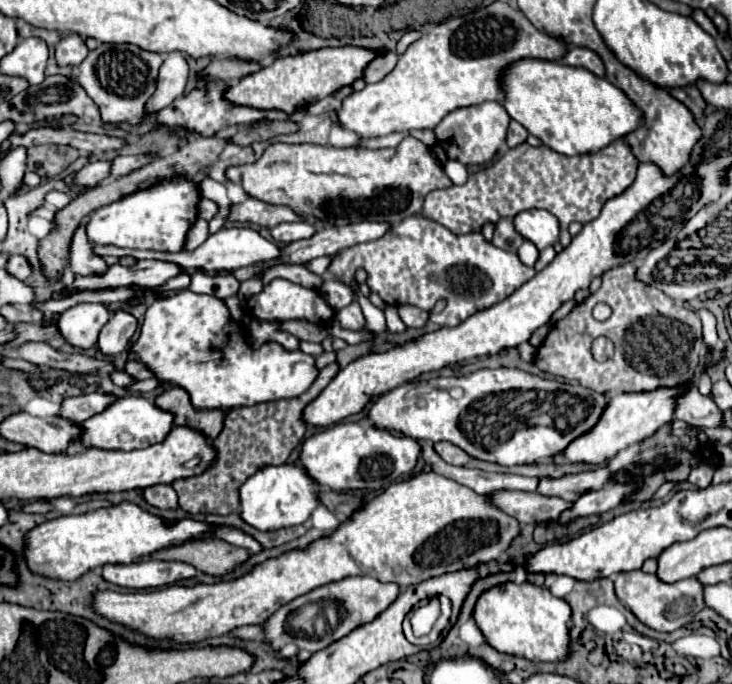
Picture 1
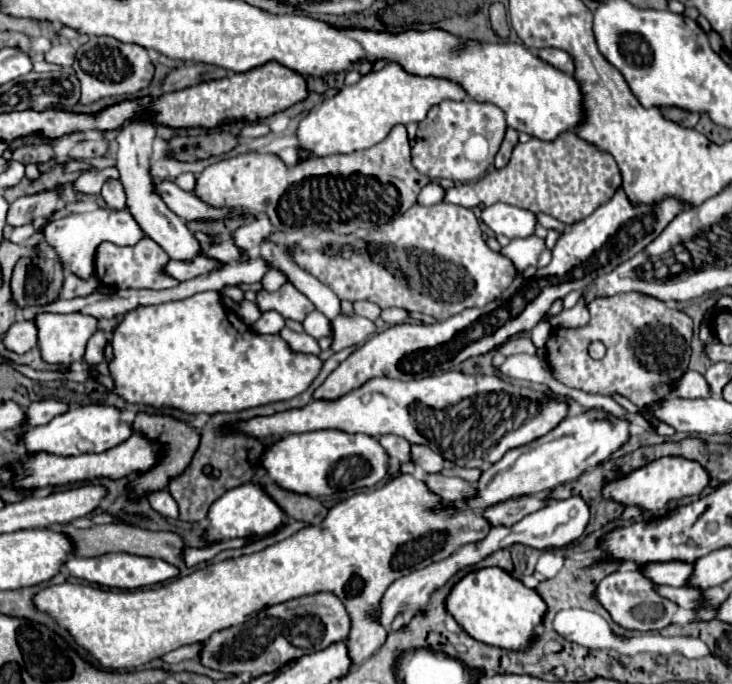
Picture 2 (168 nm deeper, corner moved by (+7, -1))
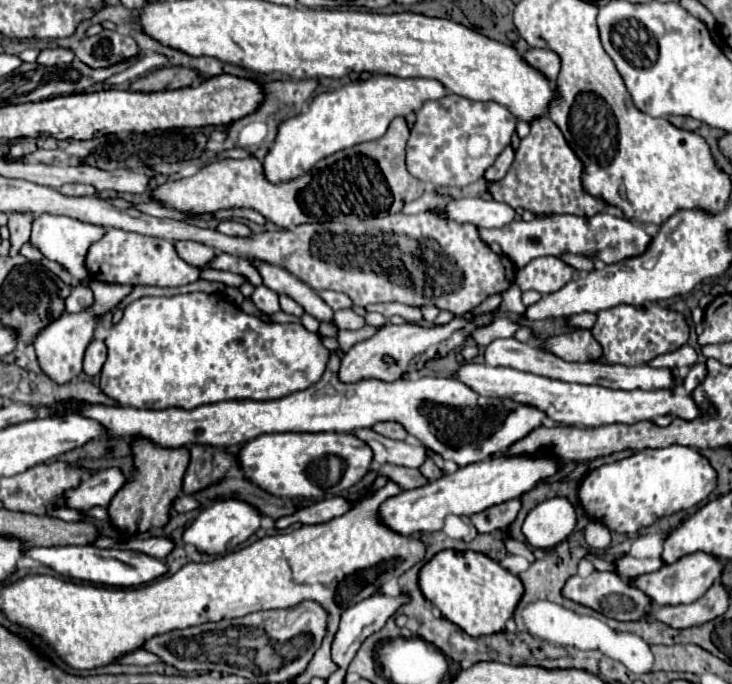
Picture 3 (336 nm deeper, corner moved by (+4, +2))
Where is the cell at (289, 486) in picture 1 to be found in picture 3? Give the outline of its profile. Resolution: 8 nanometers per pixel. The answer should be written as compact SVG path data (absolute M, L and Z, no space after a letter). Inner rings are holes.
M221 499L215 501L211 507L205 507L199 517L193 521L191 527L187 527L187 531L183 533L183 541L195 545L199 551L205 553L225 553L233 547L237 547L239 543L247 541L257 529L259 529L259 521L263 515L259 515L259 511L255 511L255 507L251 507L251 503L243 503L241 499Z

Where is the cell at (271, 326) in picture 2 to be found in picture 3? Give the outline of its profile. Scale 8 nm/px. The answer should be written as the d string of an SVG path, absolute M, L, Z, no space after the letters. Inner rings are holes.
M265 285L255 287L255 293L251 295L251 301L255 303L255 307L257 307L259 311L263 311L263 313L267 313L267 315L273 315L273 313L281 311L279 301L277 301L277 293L271 291L271 289L265 287Z

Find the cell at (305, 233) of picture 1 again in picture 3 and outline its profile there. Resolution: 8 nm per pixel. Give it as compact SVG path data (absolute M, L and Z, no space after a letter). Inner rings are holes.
M235 219L221 221L217 229L219 229L223 235L231 235L231 237L247 237L247 235L253 235L253 231L251 231L245 223L235 221Z

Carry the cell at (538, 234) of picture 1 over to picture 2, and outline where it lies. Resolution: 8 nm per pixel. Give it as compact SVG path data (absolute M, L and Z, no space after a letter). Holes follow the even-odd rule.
M492 204L480 212L482 222L494 232L508 238L528 238L534 234L536 218L528 210L520 210L508 204Z

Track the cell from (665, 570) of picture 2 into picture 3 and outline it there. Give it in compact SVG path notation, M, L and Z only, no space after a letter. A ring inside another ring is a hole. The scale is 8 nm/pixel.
M625 555L617 559L615 565L617 565L617 573L625 579L625 577L637 577L637 575L647 575L651 571L659 571L659 567L663 567L663 561L661 559L635 559L631 555Z

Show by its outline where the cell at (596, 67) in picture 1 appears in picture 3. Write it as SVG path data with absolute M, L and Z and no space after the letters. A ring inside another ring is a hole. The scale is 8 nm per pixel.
M529 49L523 53L523 59L539 69L547 79L551 81L557 81L557 75L561 71L561 59L555 51L549 51L549 49Z

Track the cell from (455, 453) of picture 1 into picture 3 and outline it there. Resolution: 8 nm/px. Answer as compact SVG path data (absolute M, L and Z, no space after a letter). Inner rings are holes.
M359 429L355 431L359 439L363 439L375 455L377 463L389 463L389 465L403 465L403 467L421 467L425 463L427 449L423 445L409 445L405 441L393 441L387 439L373 429Z

